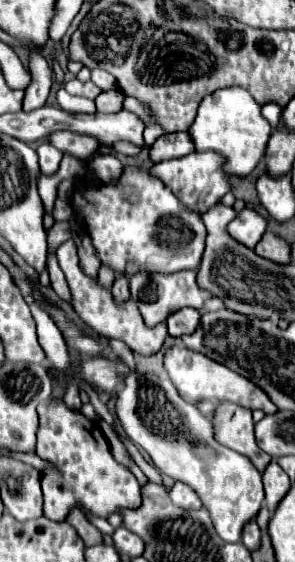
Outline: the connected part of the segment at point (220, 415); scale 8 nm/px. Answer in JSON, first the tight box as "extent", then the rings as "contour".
{"extent":[212,401,270,471],"contour":[[[220,401],[212,413],[212,427],[218,443],[246,455],[258,471],[266,469],[270,457],[254,441],[254,421],[250,409],[232,401]]]}

